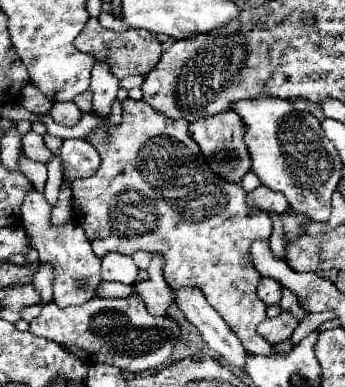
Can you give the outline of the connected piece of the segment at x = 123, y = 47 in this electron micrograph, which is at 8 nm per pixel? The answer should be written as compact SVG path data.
M88 19L86 27L82 29L82 33L74 39L74 47L82 53L90 53L96 61L104 61L110 65L110 71L118 77L130 77L130 75L148 75L156 63L160 61L162 55L162 47L160 41L154 33L144 31L144 29L128 29L128 31L110 31L104 29L98 19Z

